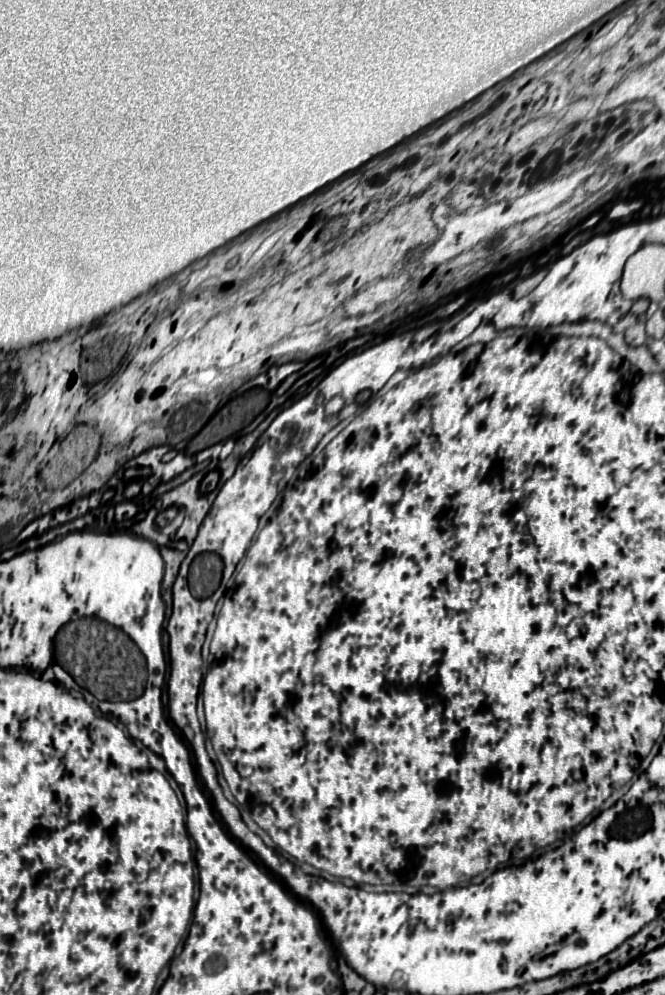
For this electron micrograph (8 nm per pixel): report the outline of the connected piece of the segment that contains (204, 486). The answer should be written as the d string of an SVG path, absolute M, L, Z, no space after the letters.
M218 470L207 473L200 483L200 492L202 494L208 494L210 491L214 491L218 487L219 481L220 473Z

